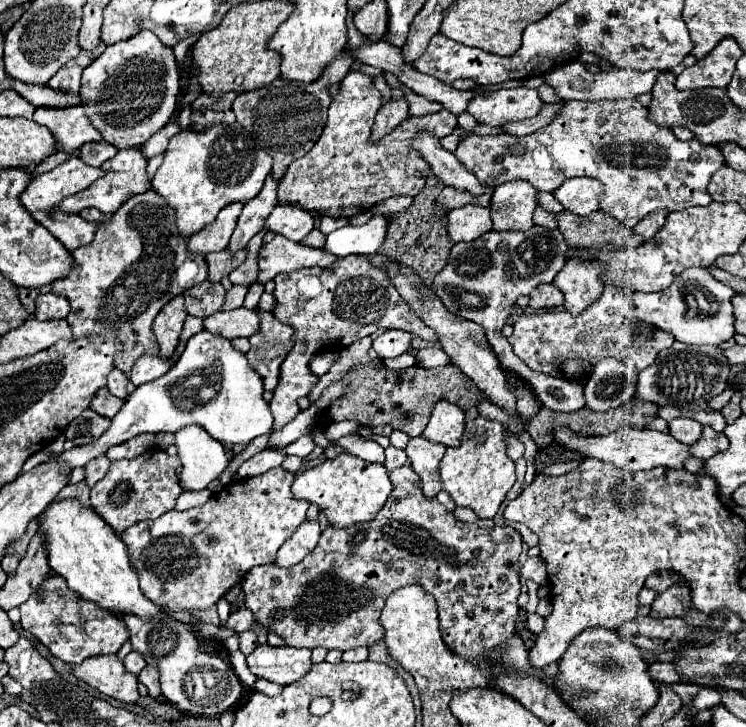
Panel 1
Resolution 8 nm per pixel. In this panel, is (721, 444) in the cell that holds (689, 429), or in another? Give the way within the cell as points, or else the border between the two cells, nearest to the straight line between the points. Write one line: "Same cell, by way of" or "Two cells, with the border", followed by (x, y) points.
Two cells, with the border (690, 447), (693, 444), (695, 444), (695, 442), (699, 441), (699, 438), (701, 438), (702, 436), (702, 431), (704, 427)

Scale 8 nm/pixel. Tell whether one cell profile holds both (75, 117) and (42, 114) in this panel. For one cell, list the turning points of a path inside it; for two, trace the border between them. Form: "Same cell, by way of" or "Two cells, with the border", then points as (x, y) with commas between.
Same cell, by way of (59, 119)

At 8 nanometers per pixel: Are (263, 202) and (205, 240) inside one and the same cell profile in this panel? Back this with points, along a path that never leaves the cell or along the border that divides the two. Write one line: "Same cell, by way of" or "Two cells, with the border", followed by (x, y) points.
Two cells, with the border (227, 249), (229, 240), (231, 239), (233, 232), (235, 231), (237, 220), (241, 215), (242, 209), (244, 208), (244, 203)

